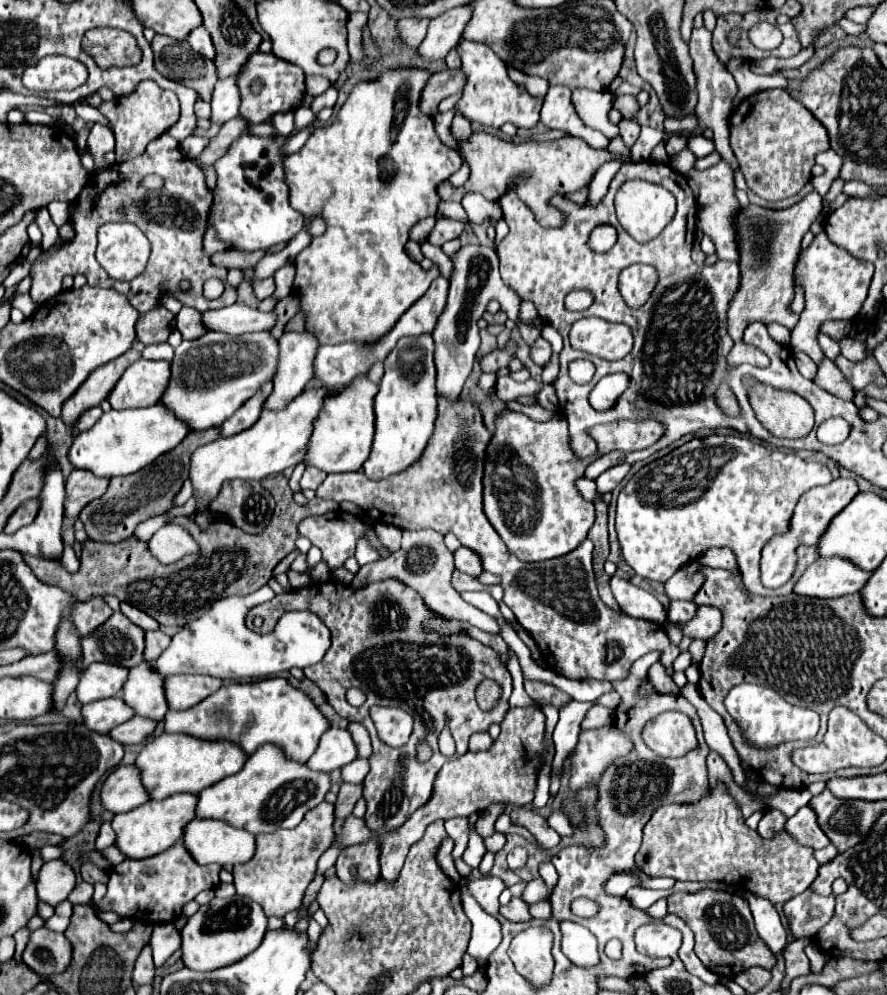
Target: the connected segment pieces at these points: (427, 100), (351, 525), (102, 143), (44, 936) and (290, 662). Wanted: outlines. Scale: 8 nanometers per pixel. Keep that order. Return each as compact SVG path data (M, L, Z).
M446 69L442 73L436 73L426 81L418 107L422 109L422 113L432 117L438 113L438 103L444 97L448 97L452 93L462 93L462 85L464 85L464 81L462 81L460 69L452 69L452 71Z
M334 511L306 517L300 523L298 531L322 551L324 563L328 565L330 573L334 573L338 567L344 565L348 557L354 555L356 539L364 535L366 527L358 515Z
M94 123L94 127L92 127L92 135L90 135L90 141L92 141L94 163L96 163L94 171L104 171L104 169L108 167L108 163L104 161L104 153L116 149L114 133L110 133L110 129L106 129L104 125Z
M36 929L22 955L22 961L46 977L64 973L72 961L72 943L60 933Z
M264 585L262 589L244 595L244 597L224 597L218 599L206 615L186 623L174 637L168 649L152 661L152 669L166 675L210 675L222 681L236 681L242 677L270 677L274 673L290 671L292 667L304 669L308 665L316 665L330 647L330 631L328 627L310 611L292 611L286 613L284 619L278 621L276 629L268 635L260 635L246 627L248 611L260 601L268 601L274 597L274 591Z

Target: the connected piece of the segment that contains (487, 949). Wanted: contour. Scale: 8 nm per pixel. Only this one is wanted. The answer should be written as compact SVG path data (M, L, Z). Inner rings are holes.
M464 885L462 889L462 903L464 913L472 921L472 939L468 943L468 953L478 961L480 971L486 969L490 953L502 943L502 925L496 917L488 915L478 901L472 897L470 889Z

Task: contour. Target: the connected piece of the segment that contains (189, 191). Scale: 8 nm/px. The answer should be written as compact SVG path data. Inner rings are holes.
M162 135L158 139L154 139L146 151L138 157L134 157L132 161L124 161L124 163L118 163L118 165L112 165L110 169L106 169L104 173L98 173L98 175L92 175L90 181L86 183L86 187L82 189L82 193L78 195L78 199L70 205L70 223L72 223L72 229L74 229L74 237L70 241L58 241L56 245L52 245L50 249L42 251L40 257L32 263L30 267L30 277L32 277L32 289L30 289L30 295L34 301L42 303L42 301L48 301L50 297L56 297L60 291L62 291L62 279L66 275L84 275L88 279L90 285L96 285L96 287L112 287L116 289L118 293L126 295L130 305L134 309L138 309L140 313L146 313L148 309L152 307L158 307L162 303L162 298L165 295L175 295L184 306L190 306L198 309L198 311L206 311L206 309L218 309L218 307L226 307L226 305L232 305L236 301L236 289L232 289L230 285L224 287L224 293L218 297L218 299L206 299L204 297L204 281L206 279L220 279L220 281L226 281L226 269L224 267L216 267L210 263L210 257L202 253L202 237L206 233L206 217L208 217L208 205L210 205L210 191L206 189L206 181L204 181L204 173L202 169L198 169L194 163L190 163L188 159L182 161L180 165L180 171L172 171L174 175L170 175L170 171L162 171L162 147L172 147L168 145L172 141L170 135ZM150 173L156 173L164 179L164 185L160 189L146 189L140 185L140 179L144 179L146 175ZM110 221L130 221L134 225L138 225L138 229L142 229L142 233L146 233L150 245L152 245L152 257L150 257L150 267L146 267L146 271L138 277L134 277L132 281L114 281L112 277L106 277L106 271L98 265L94 253L96 253L96 231L98 231L98 225L104 225L104 223L110 223ZM182 281L188 281L190 283L190 289L183 294L179 290L179 283Z

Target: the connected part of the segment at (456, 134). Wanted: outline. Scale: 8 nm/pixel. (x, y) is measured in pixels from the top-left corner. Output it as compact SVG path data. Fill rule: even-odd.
M460 112L455 113L451 125L451 133L455 139L466 139L472 133L470 122Z

